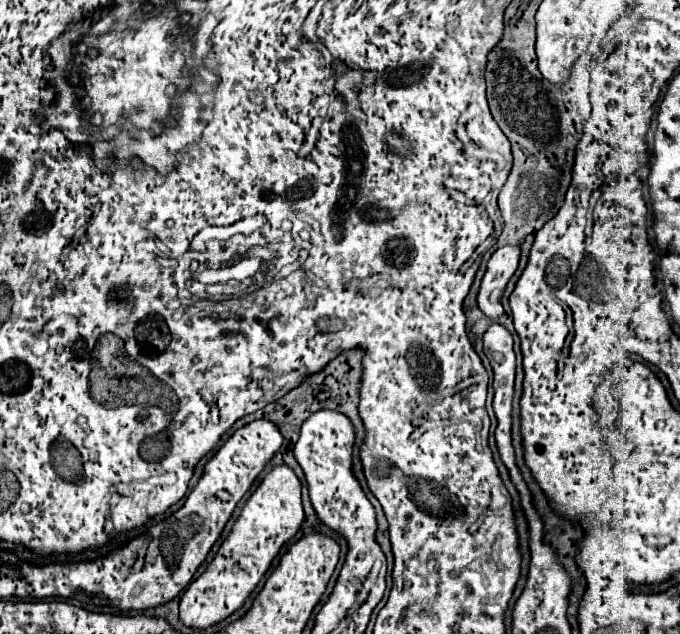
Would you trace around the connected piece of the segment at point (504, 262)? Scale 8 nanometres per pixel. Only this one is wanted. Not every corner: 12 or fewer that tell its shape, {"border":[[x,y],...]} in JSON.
{"border":[[519,247],[497,249],[481,279],[477,305],[503,315],[501,295],[519,265]]}

